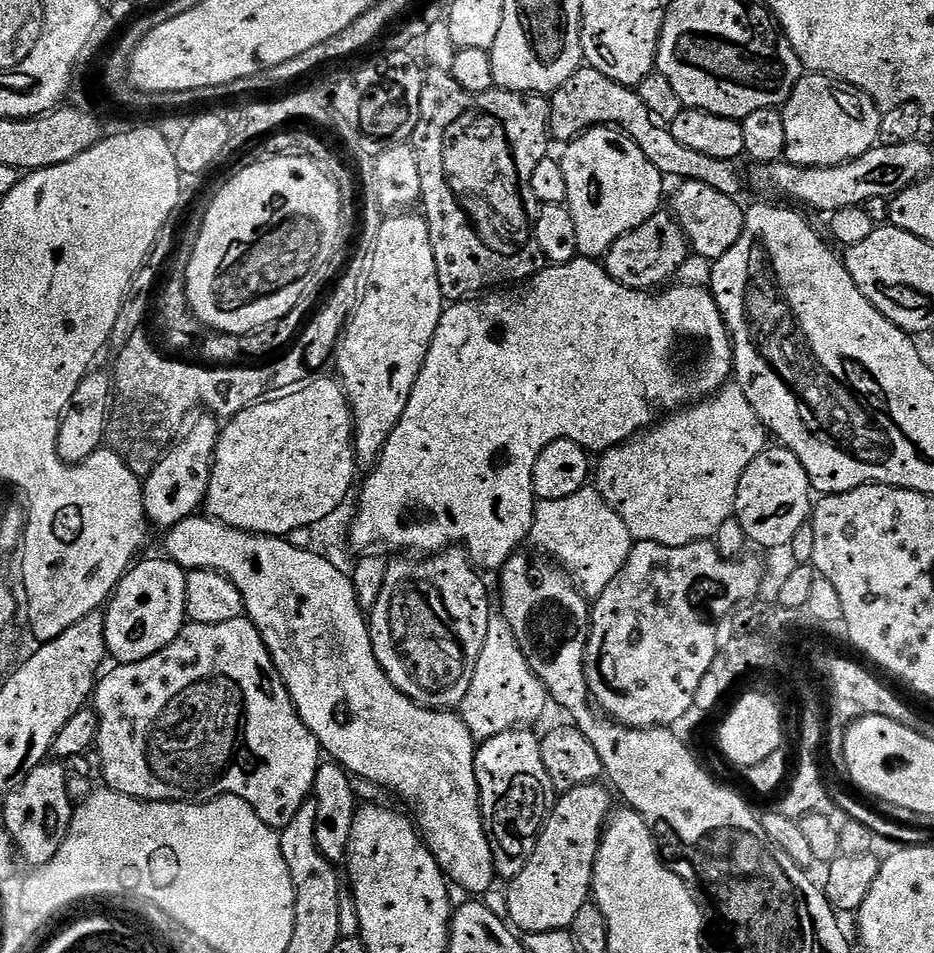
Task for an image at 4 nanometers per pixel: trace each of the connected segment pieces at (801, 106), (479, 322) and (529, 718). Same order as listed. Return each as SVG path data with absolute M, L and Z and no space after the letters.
M804 74L794 86L790 98L782 105L786 122L786 150L784 160L789 164L807 168L838 166L866 154L866 150L877 147L880 138L881 109L865 92L850 88L839 80L819 74Z
M577 258L565 264L545 266L530 282L521 283L519 286L496 290L479 298L449 303L442 314L422 370L414 382L410 402L406 402L406 410L398 426L394 426L378 463L369 471L373 472L369 474L364 489L358 492L357 514L350 531L351 547L372 550L375 549L372 548L375 544L385 544L388 548L409 548L412 551L409 553L412 554L435 554L445 548L462 546L477 569L485 573L495 573L503 569L508 559L515 556L523 545L520 543L531 537L531 523L520 524L520 515L523 512L531 513L537 503L536 495L532 493L534 462L538 462L538 454L542 454L542 450L546 450L550 442L578 442L583 448L587 448L589 453L599 454L607 448L626 443L641 430L647 429L657 419L656 412L671 414L699 404L709 396L716 395L729 383L734 372L732 337L728 335L728 327L718 310L716 300L707 287L683 282L677 285L677 288L669 287L664 290L669 292L661 291L659 294L639 288L627 288L614 282L614 278L610 278L608 271L595 259Z
M494 618L488 623L486 642L482 642L482 654L478 654L478 666L474 666L474 678L470 678L470 690L458 706L458 715L470 730L472 739L483 742L494 738L494 734L508 732L512 728L532 726L532 723L550 708L550 697L542 682L530 670L510 626L502 618Z

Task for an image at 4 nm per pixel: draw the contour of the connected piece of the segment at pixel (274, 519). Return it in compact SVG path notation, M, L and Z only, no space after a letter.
M335 379L316 380L304 385L302 388L287 391L271 400L261 401L246 410L242 410L231 417L223 425L220 441L216 447L216 459L212 461L212 473L210 474L210 486L208 493L204 495L203 507L207 515L213 520L220 520L226 526L234 526L243 532L253 532L259 536L278 536L286 538L292 531L299 528L311 528L312 524L321 521L326 514L331 514L338 508L339 504L353 491L352 483L356 480L356 449L354 447L354 429L352 426L352 409L348 406L348 397L344 389L340 387Z

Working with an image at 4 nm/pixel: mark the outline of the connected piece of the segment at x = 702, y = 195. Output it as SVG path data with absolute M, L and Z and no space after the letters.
M685 180L679 185L672 200L671 211L686 234L691 251L707 260L718 261L742 234L745 209L740 208L740 200L735 196L718 194L714 186L706 186L697 180Z

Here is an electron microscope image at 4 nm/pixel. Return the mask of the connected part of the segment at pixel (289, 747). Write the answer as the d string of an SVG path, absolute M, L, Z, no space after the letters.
M239 616L230 622L217 624L185 623L178 638L174 638L174 642L170 642L170 646L166 646L158 654L142 658L142 662L116 664L110 668L97 679L94 689L94 707L100 719L94 748L97 753L100 751L100 768L104 771L103 783L107 787L118 794L149 802L203 802L217 800L220 796L237 796L251 806L254 814L258 814L258 818L262 818L268 828L279 830L290 826L294 814L298 814L298 810L312 795L314 778L322 763L322 749L312 731L296 713L290 694L266 650L266 642L262 642L262 634L252 625L251 620Z

